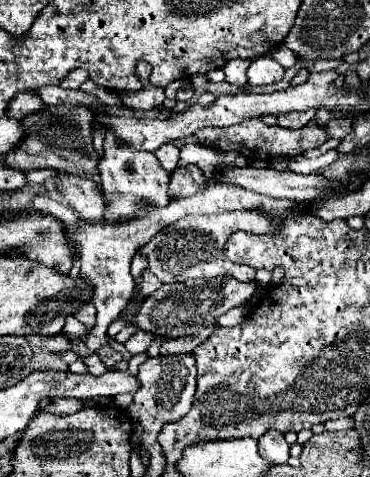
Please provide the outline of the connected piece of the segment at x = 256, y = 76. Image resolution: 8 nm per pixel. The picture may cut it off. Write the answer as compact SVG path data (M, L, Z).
M258 56L250 62L246 76L248 76L250 86L268 86L268 84L280 82L284 78L284 68L278 62L274 62L272 58Z

